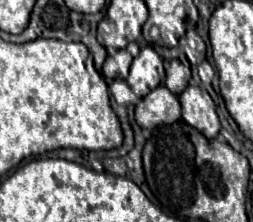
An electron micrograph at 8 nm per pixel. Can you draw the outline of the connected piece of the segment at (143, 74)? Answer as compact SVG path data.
M152 46L140 48L140 54L132 60L128 84L138 98L144 98L152 88L156 88L164 78L162 58L156 54Z

